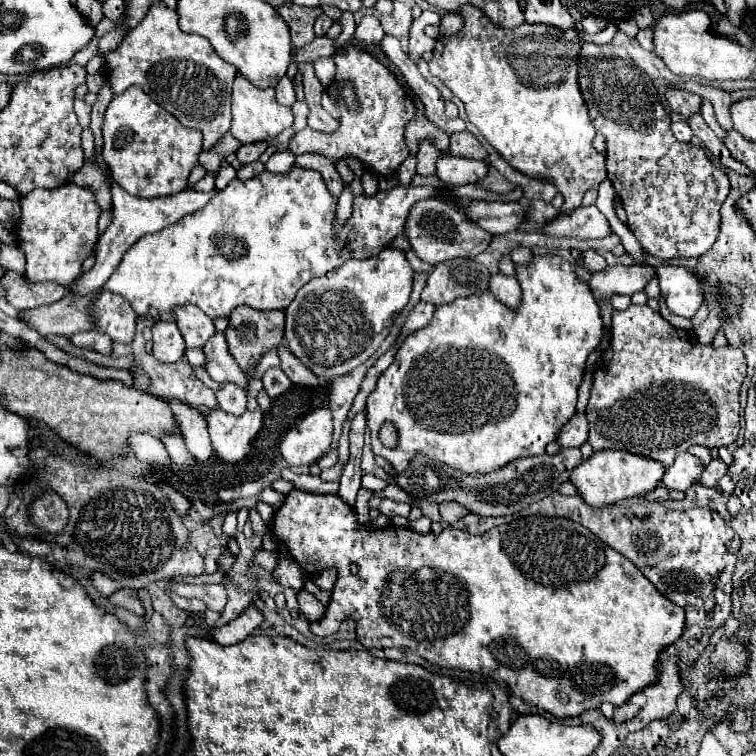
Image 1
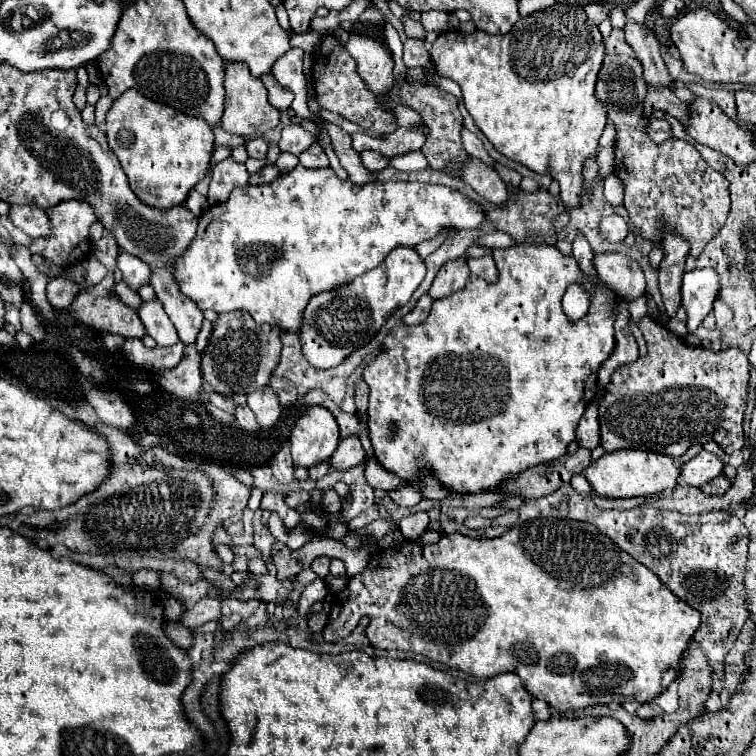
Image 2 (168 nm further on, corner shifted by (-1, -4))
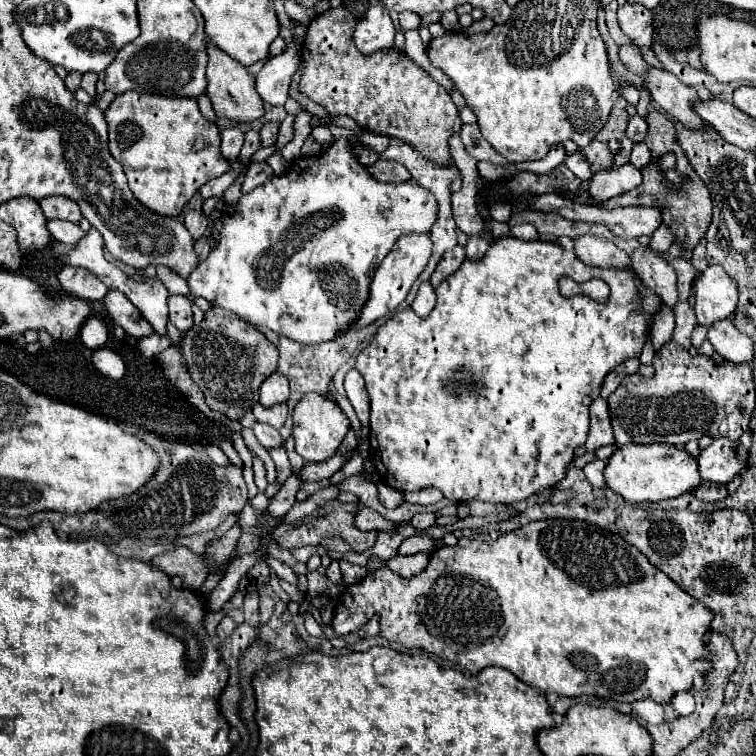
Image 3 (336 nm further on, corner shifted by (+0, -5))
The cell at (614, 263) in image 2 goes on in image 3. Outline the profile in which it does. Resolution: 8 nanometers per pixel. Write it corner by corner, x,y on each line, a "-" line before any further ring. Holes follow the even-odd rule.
580,236
574,240
574,252
576,256
588,264
588,266
600,266
600,268
630,268
630,256
616,248
610,240
598,238
598,236

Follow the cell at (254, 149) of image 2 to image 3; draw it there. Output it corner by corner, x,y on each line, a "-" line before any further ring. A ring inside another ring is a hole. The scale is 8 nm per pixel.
266,122
260,130
260,146
266,148
266,146
274,146
276,142
276,136
278,136
278,124
276,122

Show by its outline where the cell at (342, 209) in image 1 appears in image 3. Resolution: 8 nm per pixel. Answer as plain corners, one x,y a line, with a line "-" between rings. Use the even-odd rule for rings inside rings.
292,36
282,54
266,60
256,76
256,90
264,102
282,106
288,100
288,90
294,74
300,70
300,42

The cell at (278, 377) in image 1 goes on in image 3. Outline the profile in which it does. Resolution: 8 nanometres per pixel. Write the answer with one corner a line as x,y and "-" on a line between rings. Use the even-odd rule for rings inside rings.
256,403
251,410
259,422
268,422
276,430
280,430
284,426
288,416
288,406
286,403
276,404
274,408
264,408
261,404

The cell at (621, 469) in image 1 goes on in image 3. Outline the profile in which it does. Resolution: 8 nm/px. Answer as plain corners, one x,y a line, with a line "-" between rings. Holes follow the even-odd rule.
628,444
618,448
604,468
604,480
610,490
628,502
660,502
676,498
702,482
696,458
670,444

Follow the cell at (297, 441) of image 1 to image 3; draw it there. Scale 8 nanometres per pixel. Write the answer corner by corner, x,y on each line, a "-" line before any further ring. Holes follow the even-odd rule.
312,394
312,396
302,398
296,404
292,418
294,418
292,436
296,440
296,452
304,458
304,462
322,462
334,456
350,428
350,422
340,410
340,406
322,394

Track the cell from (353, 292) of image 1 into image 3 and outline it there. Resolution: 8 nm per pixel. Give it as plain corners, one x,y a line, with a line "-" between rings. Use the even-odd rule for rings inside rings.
422,234
422,236
402,236
392,252
382,260
382,264
376,268
374,276
372,276
372,284
370,284
370,294
368,300
362,306
360,316
350,324
350,330
356,328
364,328
370,322
388,316
396,306
400,306
406,298
406,294
410,292
412,284
418,280
418,276
424,272
428,260
430,260
430,250
432,250
432,242
430,242
430,234

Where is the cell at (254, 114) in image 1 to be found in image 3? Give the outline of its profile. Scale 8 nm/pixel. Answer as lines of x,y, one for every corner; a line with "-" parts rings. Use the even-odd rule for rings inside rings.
214,44
206,46
208,50
208,70
206,70
206,78
208,78
208,88
206,94
212,100
212,106
218,114
218,118
222,120
232,120
236,124
242,122
254,122
258,118
264,116
264,102
256,92
256,80
254,76
248,74
248,70
238,64
238,60
234,60
232,56
228,56
226,52
222,52
220,48
214,48

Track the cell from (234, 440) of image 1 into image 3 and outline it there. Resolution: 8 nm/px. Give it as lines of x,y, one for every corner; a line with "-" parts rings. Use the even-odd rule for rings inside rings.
272,374
270,378
264,380
264,384
260,386
260,404
264,408
272,408
274,404
280,404
280,402
286,402
288,400
288,380
284,376
278,376
278,374

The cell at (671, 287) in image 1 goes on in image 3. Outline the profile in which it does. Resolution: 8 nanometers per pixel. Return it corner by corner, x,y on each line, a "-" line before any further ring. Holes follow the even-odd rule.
708,266
692,282
694,288
694,310
698,324
710,328
714,322
734,316
738,302
738,288
724,268

